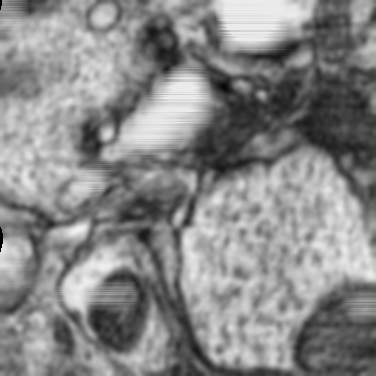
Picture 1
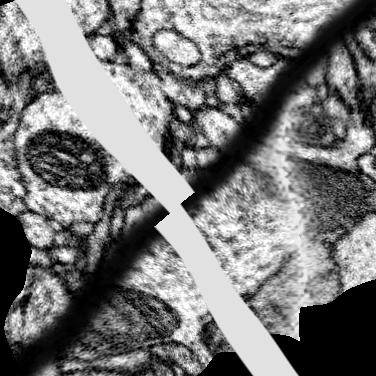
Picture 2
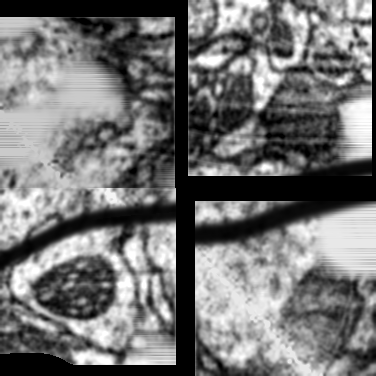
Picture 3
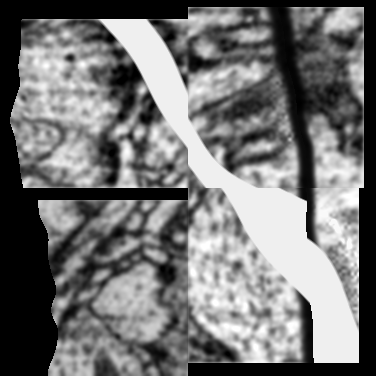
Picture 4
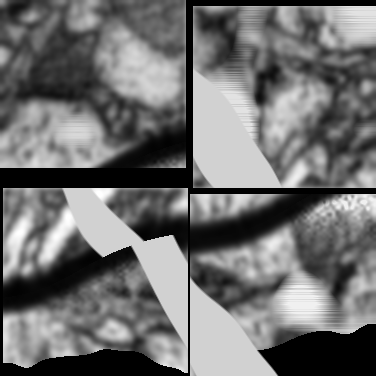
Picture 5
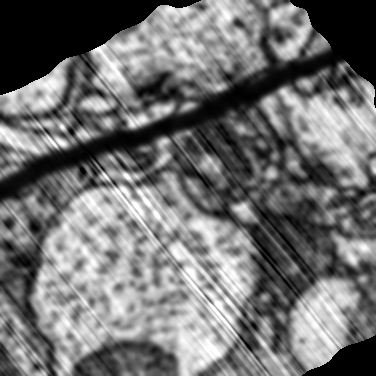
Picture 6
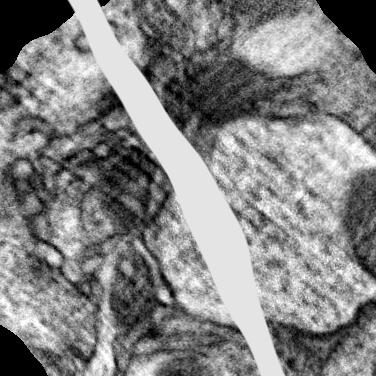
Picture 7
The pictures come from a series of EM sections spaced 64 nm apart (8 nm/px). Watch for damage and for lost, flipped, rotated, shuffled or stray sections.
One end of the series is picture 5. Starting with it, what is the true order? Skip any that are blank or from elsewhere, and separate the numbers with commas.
5, 4, 6, 7, 1, 2, 3

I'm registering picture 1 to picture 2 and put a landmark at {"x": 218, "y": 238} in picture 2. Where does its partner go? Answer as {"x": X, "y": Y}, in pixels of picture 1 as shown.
{"x": 302, "y": 227}

